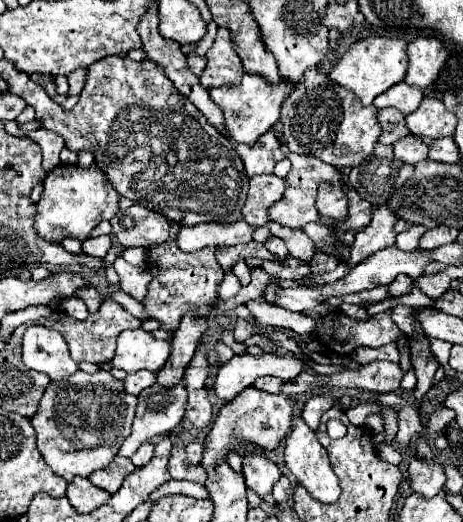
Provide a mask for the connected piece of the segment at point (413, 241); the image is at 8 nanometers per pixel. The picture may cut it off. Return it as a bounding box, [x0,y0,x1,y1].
[397,225,427,251]

